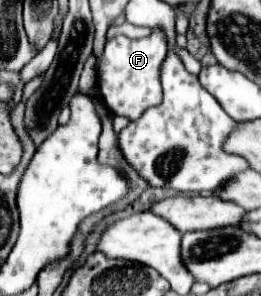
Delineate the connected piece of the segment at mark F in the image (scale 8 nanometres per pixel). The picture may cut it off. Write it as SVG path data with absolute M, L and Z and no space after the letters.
M158 25L148 37L130 39L126 35L116 35L108 39L106 49L98 61L98 97L110 107L114 115L124 115L130 121L138 119L148 107L154 107L162 101L160 87L160 63L166 57L166 35Z

